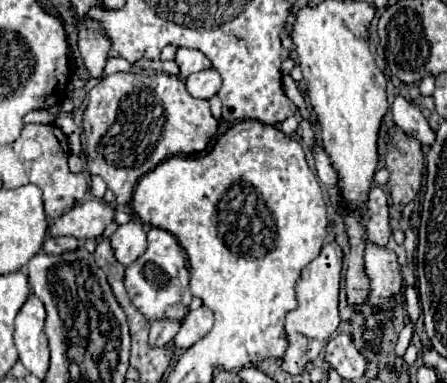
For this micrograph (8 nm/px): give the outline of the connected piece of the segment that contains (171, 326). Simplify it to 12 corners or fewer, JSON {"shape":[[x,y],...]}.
{"shape":[[154,320],[150,344],[166,346],[180,330],[180,320]]}

